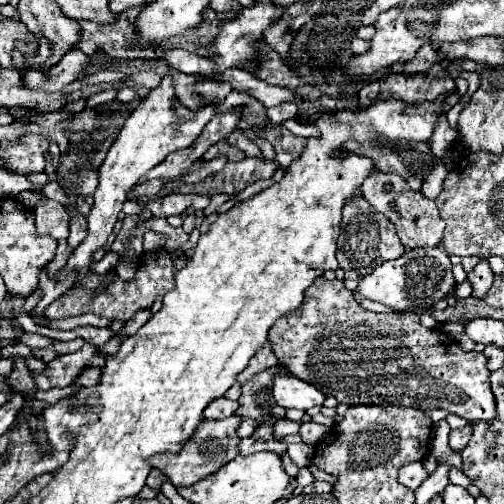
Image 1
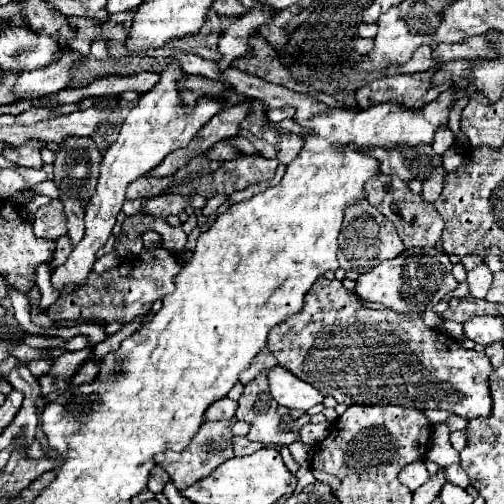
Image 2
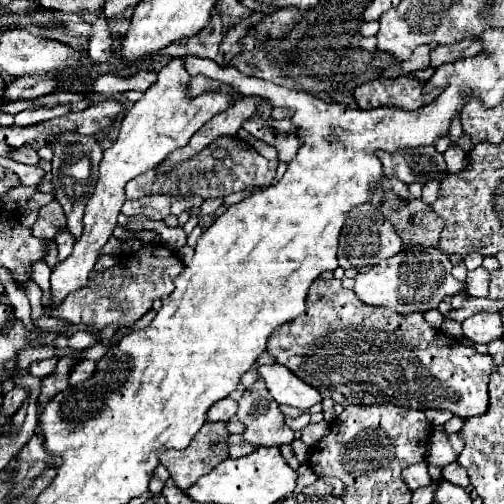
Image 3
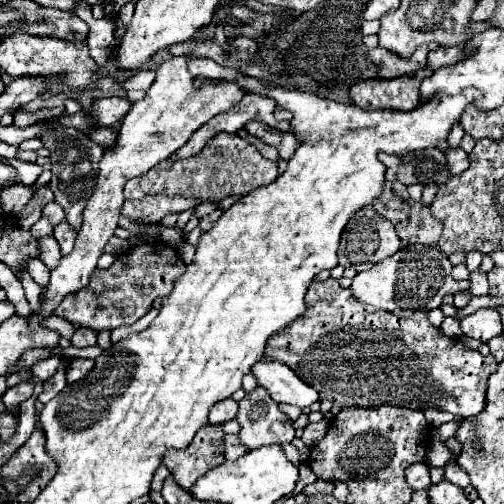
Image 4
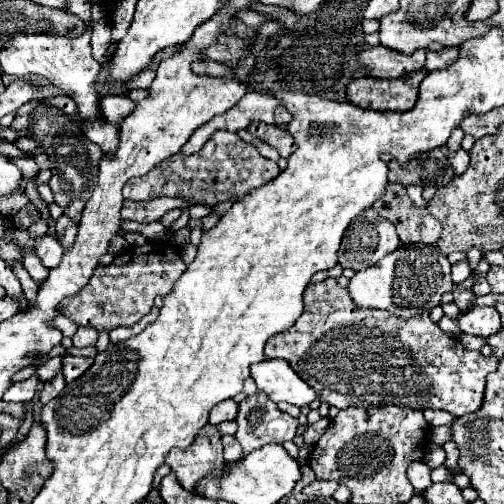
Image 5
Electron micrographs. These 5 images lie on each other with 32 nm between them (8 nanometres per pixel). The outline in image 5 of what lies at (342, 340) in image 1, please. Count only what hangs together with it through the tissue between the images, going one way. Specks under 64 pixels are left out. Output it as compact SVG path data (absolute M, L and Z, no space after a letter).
M326 278L324 282L316 282L316 284L310 284L306 294L304 294L304 312L302 316L296 320L296 324L288 330L288 332L282 332L280 336L272 336L272 340L268 340L266 344L266 358L280 358L280 360L286 360L290 364L290 368L308 384L316 390L318 394L318 400L322 402L328 402L336 408L350 408L350 406L356 406L356 408L376 408L376 406L388 406L388 404L394 404L394 406L406 406L406 408L412 408L412 410L426 410L426 408L438 408L438 410L446 410L450 412L452 416L460 418L464 414L472 414L476 410L480 410L480 402L484 402L484 388L486 388L486 376L490 372L496 372L496 366L498 366L498 360L494 356L482 356L480 352L474 352L474 350L466 350L458 338L452 338L448 334L444 334L428 316L428 312L422 312L422 314L416 314L414 318L408 318L408 320L402 320L402 318L396 318L396 316L388 316L388 314L380 314L378 310L370 310L370 308L356 308L352 306L352 298L348 296L348 290L346 288L340 288L338 282L334 278Z

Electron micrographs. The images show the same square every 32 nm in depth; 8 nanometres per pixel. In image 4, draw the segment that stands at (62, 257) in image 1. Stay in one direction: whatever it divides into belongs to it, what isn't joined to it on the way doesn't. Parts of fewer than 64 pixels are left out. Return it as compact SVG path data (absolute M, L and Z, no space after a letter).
M62 222L56 226L56 232L54 232L54 238L56 242L60 244L60 252L62 256L68 256L72 252L72 246L74 246L74 238L76 238L76 232L70 228L68 222Z

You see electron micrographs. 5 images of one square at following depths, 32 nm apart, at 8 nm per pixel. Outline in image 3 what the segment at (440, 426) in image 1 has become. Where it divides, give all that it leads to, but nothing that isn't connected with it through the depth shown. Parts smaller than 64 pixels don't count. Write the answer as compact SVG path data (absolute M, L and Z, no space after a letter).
M436 426L432 432L432 438L430 438L430 448L426 452L426 462L444 468L456 460L458 460L458 452L450 446L444 426Z

